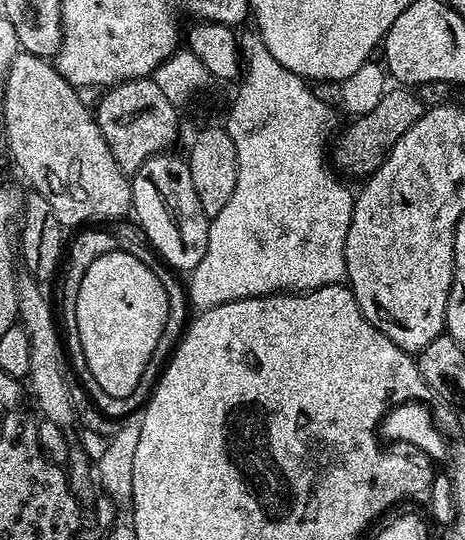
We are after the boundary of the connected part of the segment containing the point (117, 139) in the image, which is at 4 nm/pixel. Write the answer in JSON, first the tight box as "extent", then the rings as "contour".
{"extent":[96,78,178,174],"contour":[[[153,78],[125,80],[105,89],[102,101],[96,107],[96,119],[102,136],[108,142],[120,170],[133,174],[149,156],[165,153],[178,136],[178,112]]]}

